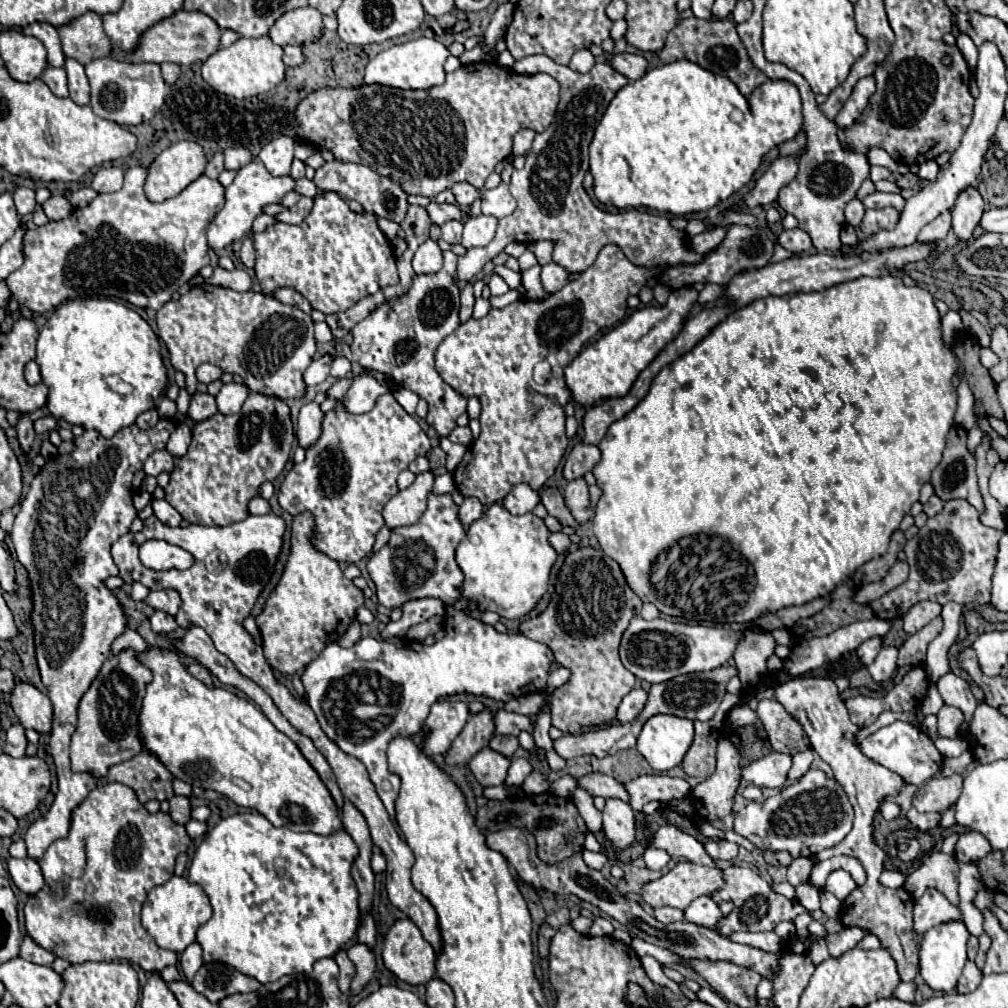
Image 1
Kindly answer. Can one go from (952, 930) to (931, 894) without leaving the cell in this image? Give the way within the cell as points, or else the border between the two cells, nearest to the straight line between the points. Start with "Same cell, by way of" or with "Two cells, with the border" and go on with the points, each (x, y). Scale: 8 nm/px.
Two cells, with the border (921, 936), (924, 935), (924, 933), (926, 933), (928, 929), (931, 929), (932, 927), (939, 925), (940, 923), (945, 923), (946, 921), (962, 920)

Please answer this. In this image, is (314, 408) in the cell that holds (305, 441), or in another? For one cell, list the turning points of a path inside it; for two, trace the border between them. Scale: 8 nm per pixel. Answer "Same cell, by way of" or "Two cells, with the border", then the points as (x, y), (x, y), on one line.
Same cell, by way of (306, 413)

